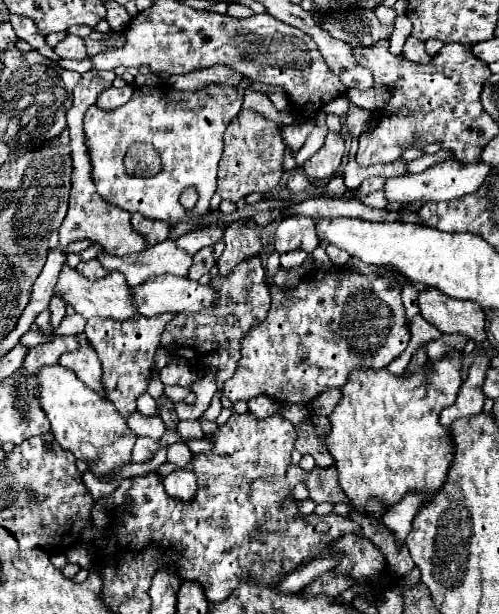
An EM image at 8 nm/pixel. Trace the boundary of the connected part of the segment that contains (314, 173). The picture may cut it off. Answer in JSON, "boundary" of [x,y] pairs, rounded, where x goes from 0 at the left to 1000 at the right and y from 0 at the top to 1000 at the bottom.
{"boundary":[[[659,215],[655,225],[651,225],[651,235],[643,238],[643,244],[635,251],[627,251],[607,267],[607,280],[623,293],[655,293],[675,280],[687,251],[691,251],[691,235],[687,235],[683,215],[675,215],[675,218]]]}

